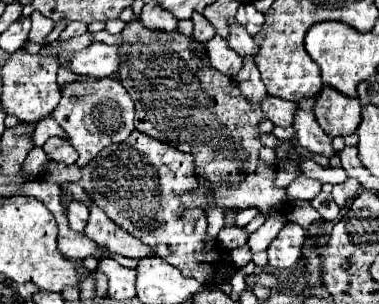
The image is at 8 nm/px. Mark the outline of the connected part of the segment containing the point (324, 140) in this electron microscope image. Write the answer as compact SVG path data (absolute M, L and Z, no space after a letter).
M313 98L299 100L299 110L295 114L293 126L297 130L297 142L301 148L325 158L331 158L335 154L335 150L331 148L331 138L321 130L313 116Z

